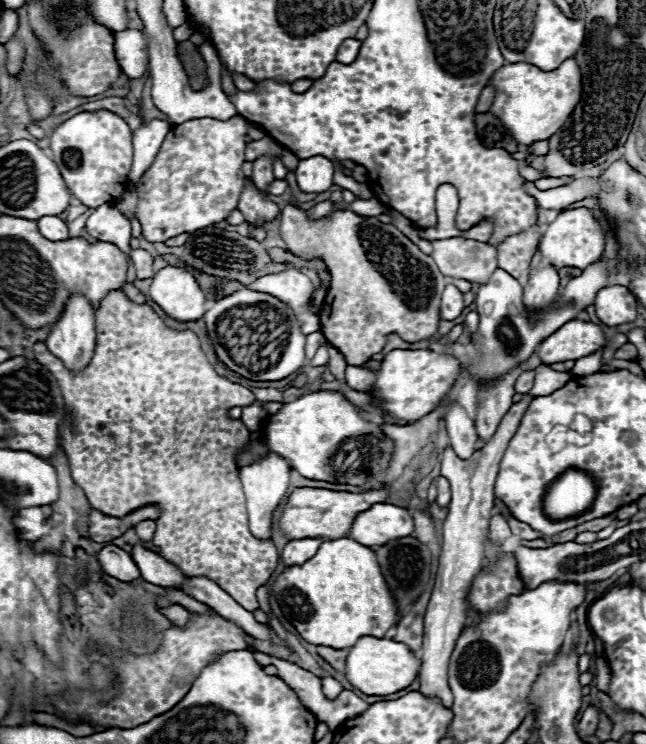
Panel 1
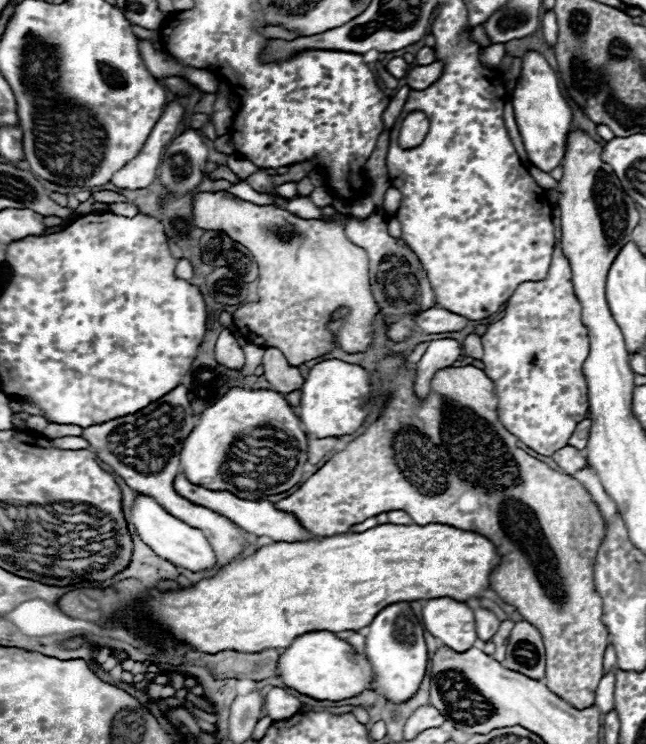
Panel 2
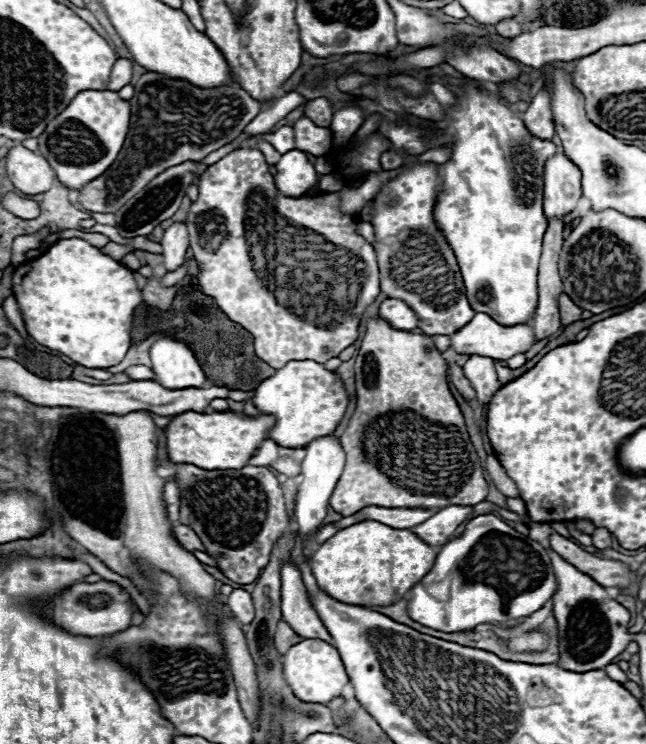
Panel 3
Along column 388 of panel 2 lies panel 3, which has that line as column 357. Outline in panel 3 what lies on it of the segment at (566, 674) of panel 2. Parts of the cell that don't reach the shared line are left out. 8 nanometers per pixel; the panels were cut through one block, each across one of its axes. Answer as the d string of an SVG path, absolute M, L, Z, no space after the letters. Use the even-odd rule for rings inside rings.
M372 318L368 320L354 368L358 400L348 428L340 438L346 452L346 466L330 496L330 506L342 516L352 516L366 506L440 510L448 504L478 504L486 500L488 482L482 464L466 432L460 406L446 382L448 364L442 360L430 336L396 330L382 318Z

